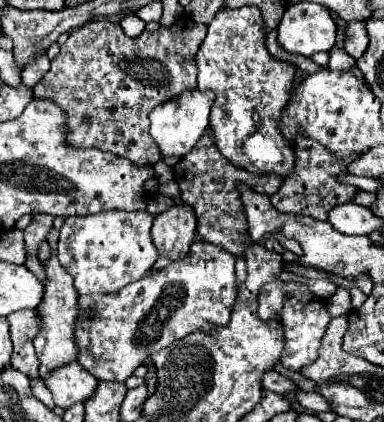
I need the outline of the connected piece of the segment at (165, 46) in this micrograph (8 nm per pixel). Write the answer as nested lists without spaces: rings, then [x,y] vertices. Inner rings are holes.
[[[178,18],[172,26],[168,28],[160,28],[156,32],[150,32],[150,30],[144,30],[140,36],[136,38],[130,38],[124,34],[124,30],[120,28],[120,24],[114,24],[110,20],[92,20],[88,24],[84,24],[82,28],[76,28],[72,30],[72,34],[68,36],[68,40],[60,46],[60,54],[52,60],[52,66],[50,66],[50,72],[42,78],[42,82],[32,90],[34,92],[34,98],[52,98],[56,104],[60,104],[66,112],[68,112],[68,142],[74,144],[74,146],[80,146],[80,148],[100,148],[100,150],[106,150],[106,152],[112,152],[112,154],[118,154],[118,156],[124,156],[128,158],[130,162],[138,164],[138,166],[153,165],[160,154],[154,140],[149,134],[149,113],[158,106],[158,104],[164,104],[166,100],[172,100],[174,96],[180,96],[182,92],[186,90],[194,90],[196,88],[196,64],[194,64],[194,56],[202,44],[206,36],[206,24],[196,24],[194,20],[190,18]]]

